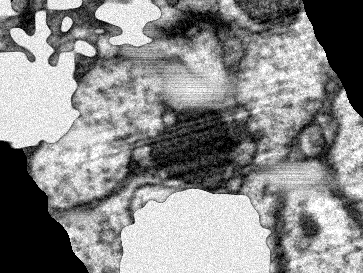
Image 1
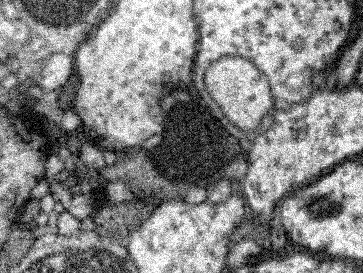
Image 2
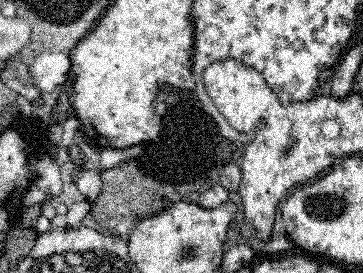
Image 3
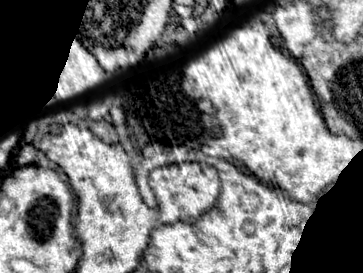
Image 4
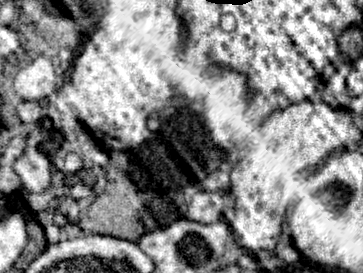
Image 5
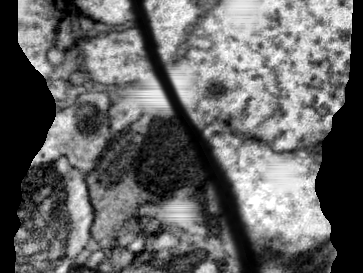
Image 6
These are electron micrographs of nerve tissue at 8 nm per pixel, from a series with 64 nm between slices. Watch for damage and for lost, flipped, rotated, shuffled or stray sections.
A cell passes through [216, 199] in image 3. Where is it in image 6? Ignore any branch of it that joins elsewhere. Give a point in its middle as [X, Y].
[121, 115]

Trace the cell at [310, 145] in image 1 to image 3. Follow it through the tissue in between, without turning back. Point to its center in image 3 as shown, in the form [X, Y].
[239, 256]

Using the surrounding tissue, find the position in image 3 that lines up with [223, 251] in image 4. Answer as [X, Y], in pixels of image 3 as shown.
[264, 41]

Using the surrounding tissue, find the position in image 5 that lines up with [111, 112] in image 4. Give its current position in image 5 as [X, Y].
[215, 188]

